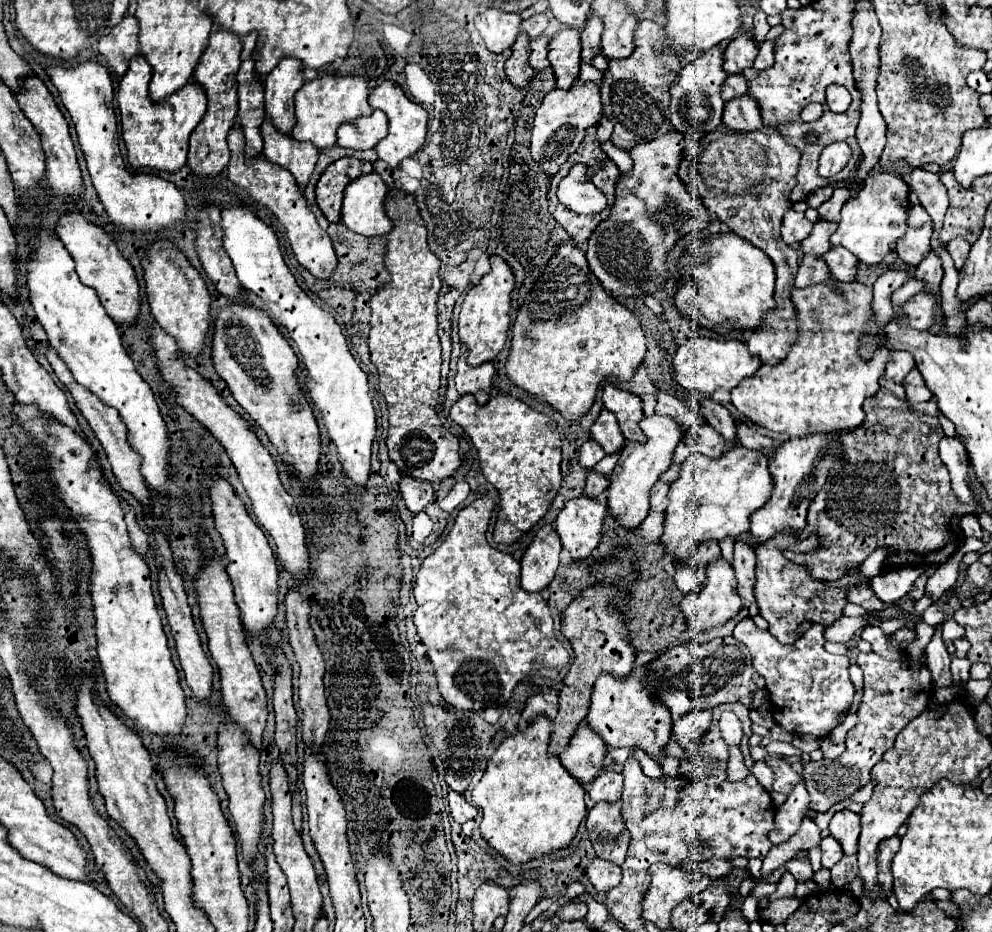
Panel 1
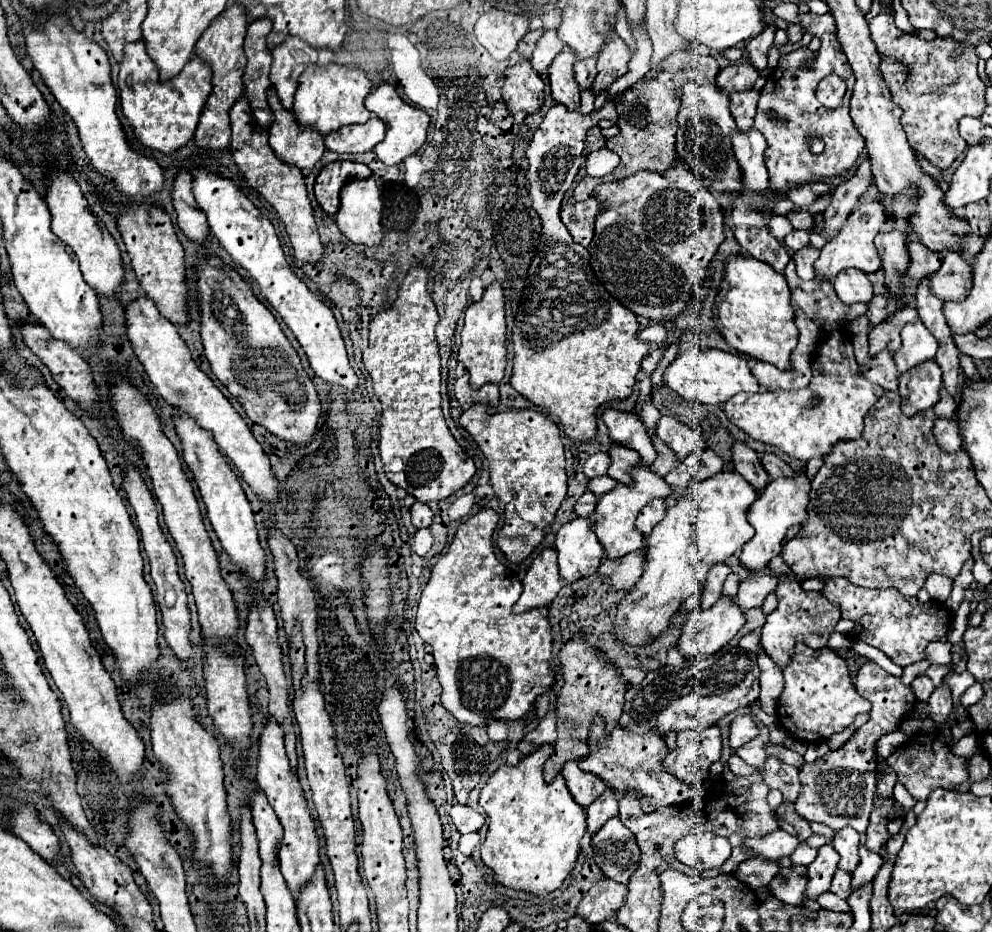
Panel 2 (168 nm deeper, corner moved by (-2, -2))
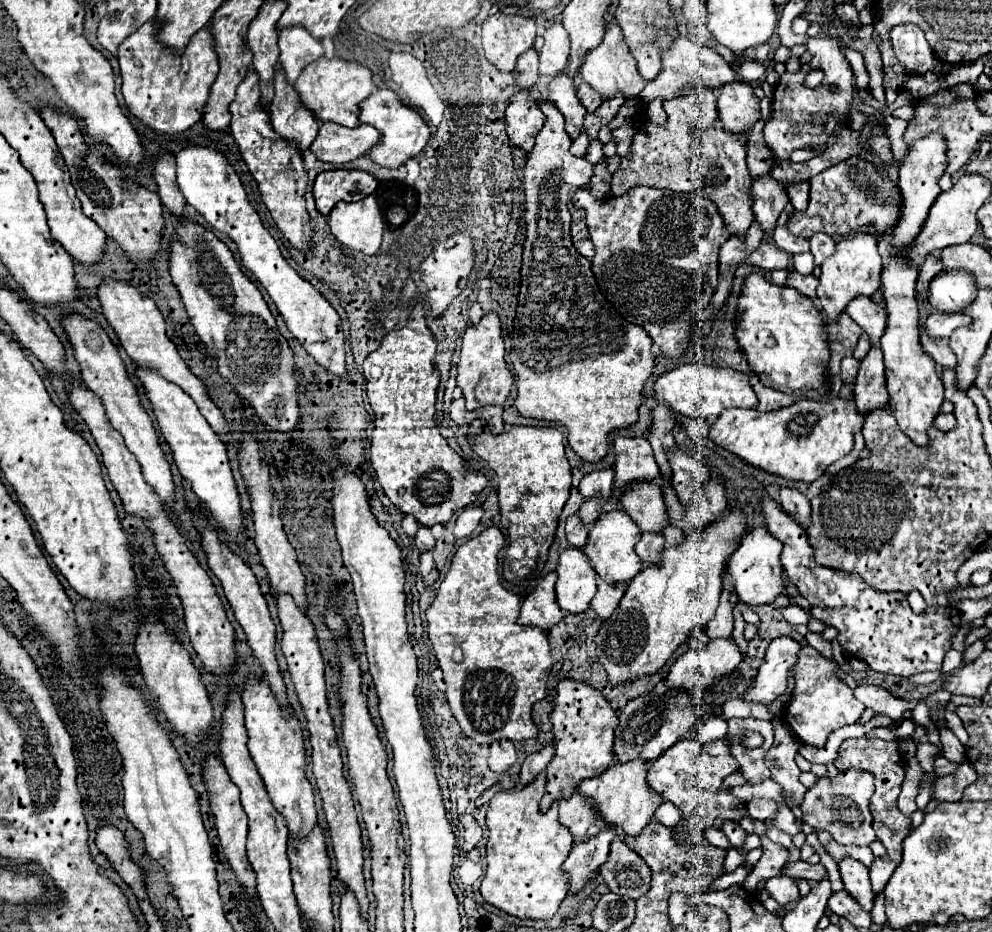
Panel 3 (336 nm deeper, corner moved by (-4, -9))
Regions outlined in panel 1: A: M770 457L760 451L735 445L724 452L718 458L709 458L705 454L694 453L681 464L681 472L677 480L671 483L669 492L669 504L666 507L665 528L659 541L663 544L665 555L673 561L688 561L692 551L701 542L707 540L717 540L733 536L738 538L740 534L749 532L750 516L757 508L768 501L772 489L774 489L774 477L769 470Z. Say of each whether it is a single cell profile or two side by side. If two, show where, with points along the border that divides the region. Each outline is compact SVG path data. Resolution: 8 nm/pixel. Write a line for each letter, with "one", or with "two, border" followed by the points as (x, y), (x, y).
A: one

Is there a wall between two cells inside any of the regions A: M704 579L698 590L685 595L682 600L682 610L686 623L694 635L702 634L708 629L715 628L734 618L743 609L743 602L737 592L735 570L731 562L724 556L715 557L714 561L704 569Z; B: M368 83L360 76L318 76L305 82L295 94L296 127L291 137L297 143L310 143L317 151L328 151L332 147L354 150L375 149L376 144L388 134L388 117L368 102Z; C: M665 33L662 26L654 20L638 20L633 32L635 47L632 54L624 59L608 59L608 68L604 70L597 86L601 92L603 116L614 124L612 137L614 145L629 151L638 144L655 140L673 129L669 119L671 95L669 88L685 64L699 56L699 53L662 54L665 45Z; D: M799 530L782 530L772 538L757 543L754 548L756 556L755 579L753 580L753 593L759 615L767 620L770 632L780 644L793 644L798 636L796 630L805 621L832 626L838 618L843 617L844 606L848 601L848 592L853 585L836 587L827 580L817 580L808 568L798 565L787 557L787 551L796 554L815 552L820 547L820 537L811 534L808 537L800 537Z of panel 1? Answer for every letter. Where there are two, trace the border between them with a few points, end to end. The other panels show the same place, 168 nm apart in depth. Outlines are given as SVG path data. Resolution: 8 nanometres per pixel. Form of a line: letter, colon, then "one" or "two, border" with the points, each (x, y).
A: one
B: two, border (374, 109), (369, 115), (363, 115), (342, 123), (336, 131), (337, 144)
C: one
D: one

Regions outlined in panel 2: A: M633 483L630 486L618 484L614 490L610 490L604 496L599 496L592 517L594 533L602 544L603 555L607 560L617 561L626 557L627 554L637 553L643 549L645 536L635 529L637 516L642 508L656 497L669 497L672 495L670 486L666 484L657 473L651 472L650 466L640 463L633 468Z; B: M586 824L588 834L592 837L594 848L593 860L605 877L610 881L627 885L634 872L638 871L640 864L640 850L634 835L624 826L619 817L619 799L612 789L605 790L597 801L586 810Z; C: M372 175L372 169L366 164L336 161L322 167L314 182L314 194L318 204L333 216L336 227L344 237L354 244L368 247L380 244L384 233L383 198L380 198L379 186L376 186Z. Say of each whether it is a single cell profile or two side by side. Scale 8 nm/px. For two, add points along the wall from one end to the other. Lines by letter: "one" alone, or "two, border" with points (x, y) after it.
A: one
B: two, border (618, 816), (611, 817), (592, 837)
C: two, border (372, 176), (363, 179), (356, 178), (346, 183), (339, 192), (339, 207), (332, 215)

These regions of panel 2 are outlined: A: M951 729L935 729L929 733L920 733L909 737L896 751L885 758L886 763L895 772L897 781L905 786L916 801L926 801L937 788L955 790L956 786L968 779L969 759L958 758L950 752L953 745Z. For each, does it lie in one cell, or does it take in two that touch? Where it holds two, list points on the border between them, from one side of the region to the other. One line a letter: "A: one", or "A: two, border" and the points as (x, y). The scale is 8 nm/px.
A: one

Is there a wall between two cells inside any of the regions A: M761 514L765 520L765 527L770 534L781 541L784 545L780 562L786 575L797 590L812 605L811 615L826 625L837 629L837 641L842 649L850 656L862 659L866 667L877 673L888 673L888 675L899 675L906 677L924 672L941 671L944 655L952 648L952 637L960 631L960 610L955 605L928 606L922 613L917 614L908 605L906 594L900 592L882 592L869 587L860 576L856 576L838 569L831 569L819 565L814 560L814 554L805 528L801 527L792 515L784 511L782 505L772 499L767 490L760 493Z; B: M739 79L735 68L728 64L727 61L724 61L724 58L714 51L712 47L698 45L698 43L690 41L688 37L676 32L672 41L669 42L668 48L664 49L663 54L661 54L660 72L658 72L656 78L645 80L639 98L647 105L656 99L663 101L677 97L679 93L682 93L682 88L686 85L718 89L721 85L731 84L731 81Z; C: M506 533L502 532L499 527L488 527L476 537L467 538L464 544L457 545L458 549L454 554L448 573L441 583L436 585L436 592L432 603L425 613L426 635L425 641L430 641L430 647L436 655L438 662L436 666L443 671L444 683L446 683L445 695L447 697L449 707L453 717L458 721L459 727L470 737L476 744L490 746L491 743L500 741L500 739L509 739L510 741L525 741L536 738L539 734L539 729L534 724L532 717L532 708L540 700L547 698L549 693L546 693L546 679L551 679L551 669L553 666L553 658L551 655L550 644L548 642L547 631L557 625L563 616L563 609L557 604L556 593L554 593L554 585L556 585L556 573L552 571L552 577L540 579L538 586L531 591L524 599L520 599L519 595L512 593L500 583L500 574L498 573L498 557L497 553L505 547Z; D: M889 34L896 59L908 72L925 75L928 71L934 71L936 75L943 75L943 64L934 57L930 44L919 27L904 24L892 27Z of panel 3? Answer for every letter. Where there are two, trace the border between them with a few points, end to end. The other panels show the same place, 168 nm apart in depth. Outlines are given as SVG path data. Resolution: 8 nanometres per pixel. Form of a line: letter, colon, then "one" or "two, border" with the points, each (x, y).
A: one
B: one
C: two, border (522, 599), (516, 620), (520, 624), (537, 626), (546, 632)
D: one

